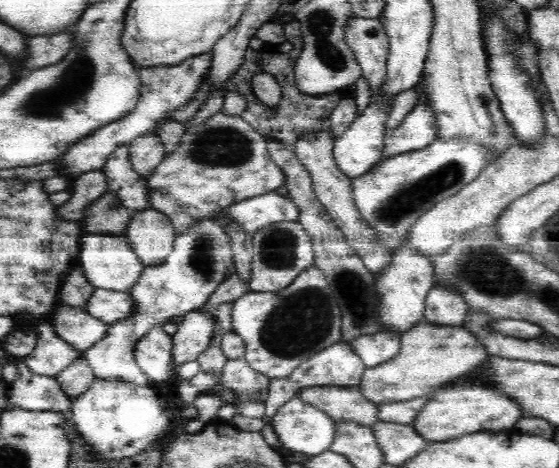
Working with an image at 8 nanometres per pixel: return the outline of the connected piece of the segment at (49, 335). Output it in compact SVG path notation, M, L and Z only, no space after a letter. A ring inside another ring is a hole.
M38 320L36 323L38 334L38 344L34 350L26 356L20 358L30 371L44 376L56 376L60 374L66 366L74 364L83 351L74 349L68 345L54 332L47 320Z

